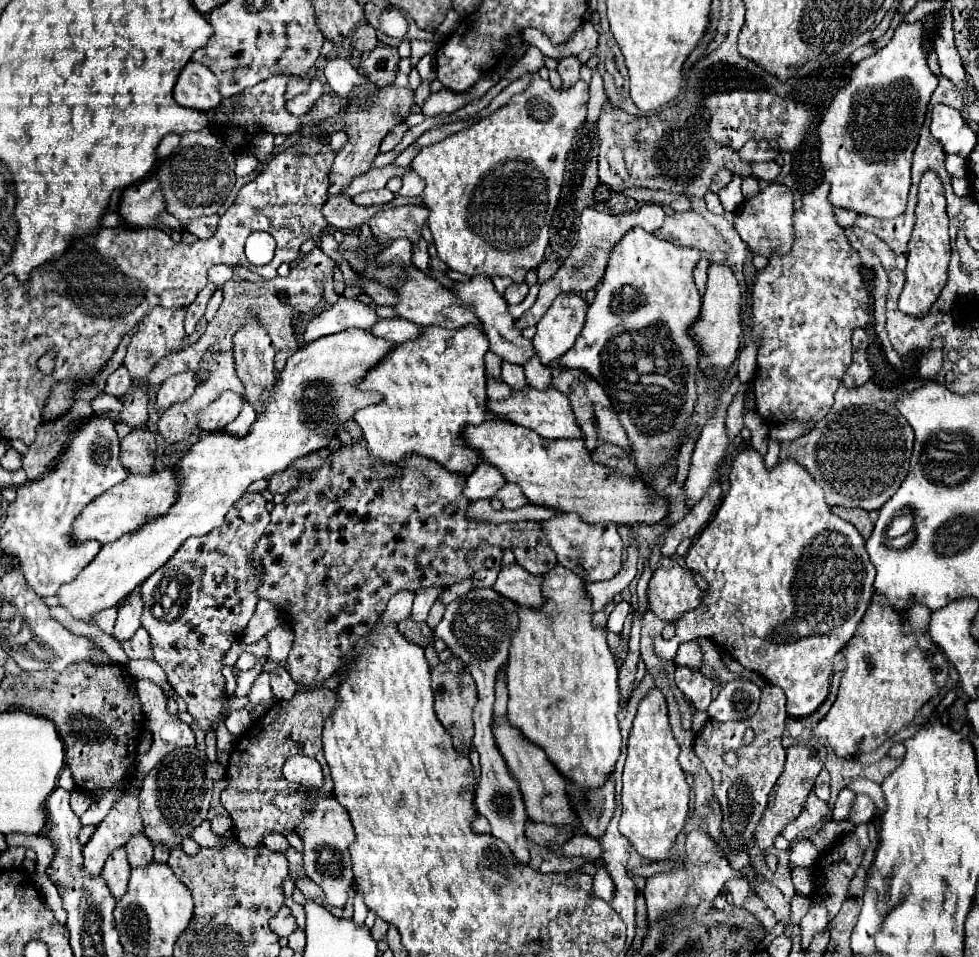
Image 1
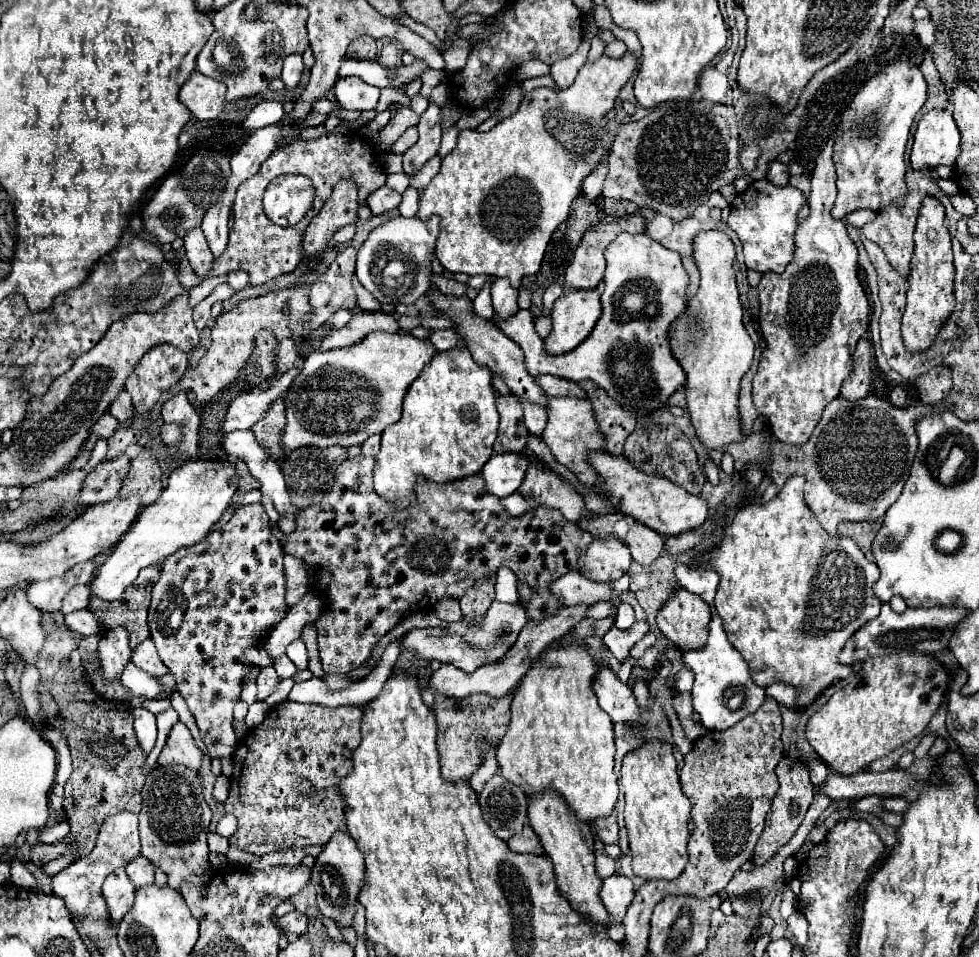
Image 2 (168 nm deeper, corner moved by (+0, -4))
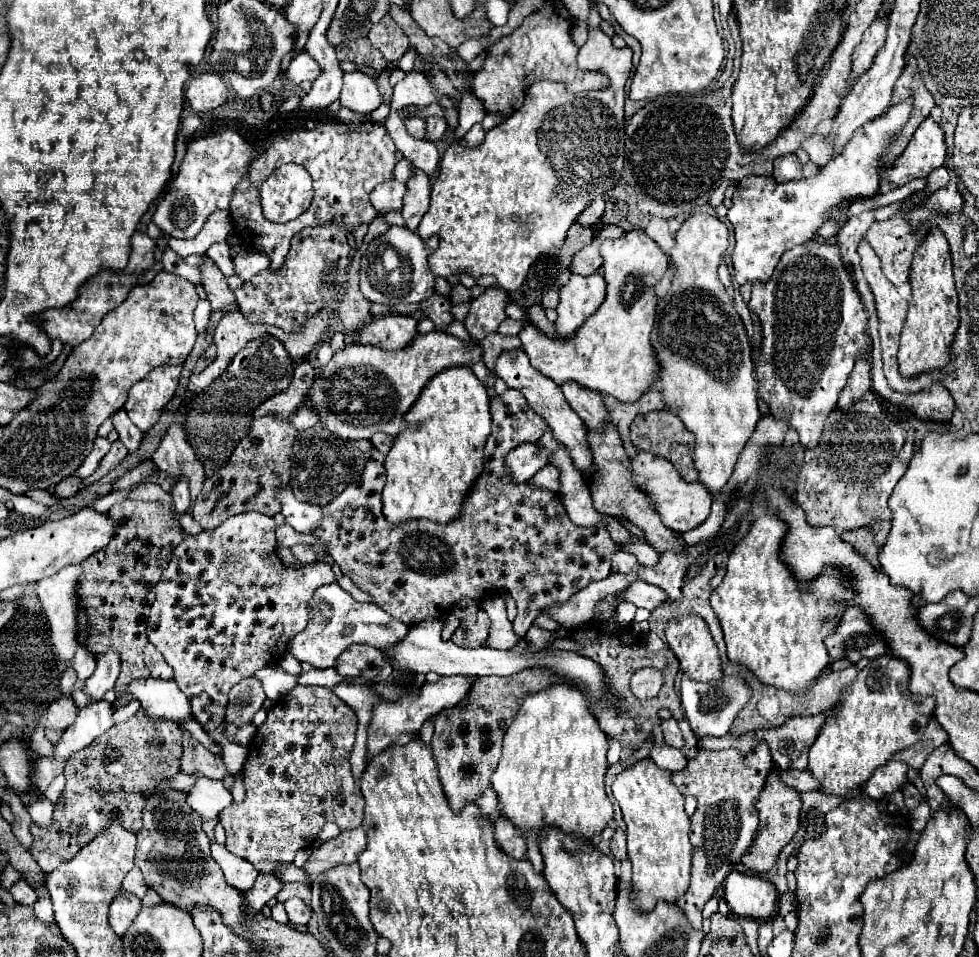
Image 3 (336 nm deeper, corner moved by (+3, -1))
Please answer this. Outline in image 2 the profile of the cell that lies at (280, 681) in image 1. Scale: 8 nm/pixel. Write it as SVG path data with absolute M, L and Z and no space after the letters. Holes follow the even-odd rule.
M262 667L262 669L260 669L260 675L258 675L258 679L256 679L256 685L258 685L256 701L264 701L270 693L274 693L276 687L278 687L278 683L280 683L280 679L278 679L274 667Z

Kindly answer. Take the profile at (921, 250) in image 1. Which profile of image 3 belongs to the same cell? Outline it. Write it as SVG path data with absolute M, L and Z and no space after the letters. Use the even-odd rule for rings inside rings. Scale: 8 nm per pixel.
M935 226L915 248L913 264L909 272L909 282L913 288L913 304L907 310L905 326L899 336L899 370L905 378L933 368L941 368L949 360L953 334L959 326L957 310L957 290L951 274L949 242L945 234Z

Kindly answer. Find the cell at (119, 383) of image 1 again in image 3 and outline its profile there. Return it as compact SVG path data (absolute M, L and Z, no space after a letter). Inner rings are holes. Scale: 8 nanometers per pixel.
M123 408L117 410L117 412L111 416L111 420L113 420L115 430L119 432L119 440L127 446L129 452L135 452L137 446L139 446L139 442L141 442L141 438L143 438L141 430L129 420L129 416L127 416L127 412L125 412Z

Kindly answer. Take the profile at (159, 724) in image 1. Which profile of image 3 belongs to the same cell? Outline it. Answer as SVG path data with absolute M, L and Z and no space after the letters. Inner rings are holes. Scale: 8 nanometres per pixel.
M183 730L183 754L179 762L185 774L199 772L215 780L223 780L227 774L227 768L223 766L221 756L215 756L209 750L205 750L187 730Z

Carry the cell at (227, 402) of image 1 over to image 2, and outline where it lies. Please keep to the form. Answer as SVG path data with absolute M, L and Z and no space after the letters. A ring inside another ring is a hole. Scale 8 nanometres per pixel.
M292 367L288 373L276 377L276 385L270 385L266 391L250 391L250 393L240 393L228 407L228 415L224 421L224 431L236 431L236 429L250 429L264 413L268 411L268 405L282 397L296 375L300 373L298 367Z

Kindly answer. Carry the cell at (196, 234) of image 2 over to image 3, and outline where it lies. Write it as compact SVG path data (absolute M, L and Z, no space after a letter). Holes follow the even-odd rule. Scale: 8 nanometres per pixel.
M203 254L203 262L199 264L199 270L201 270L203 288L207 292L207 300L211 302L211 308L225 310L229 306L235 306L235 298L225 282L225 276L221 274L217 264L213 264L213 260L207 254Z

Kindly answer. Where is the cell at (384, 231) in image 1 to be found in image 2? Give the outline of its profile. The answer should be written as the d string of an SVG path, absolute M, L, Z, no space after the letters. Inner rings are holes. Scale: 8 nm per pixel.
M432 215L428 221L420 221L418 217L406 219L396 217L388 223L374 229L356 259L356 277L358 281L380 301L380 303L404 303L412 305L420 295L424 295L432 287L432 259L436 237L440 233L440 217Z

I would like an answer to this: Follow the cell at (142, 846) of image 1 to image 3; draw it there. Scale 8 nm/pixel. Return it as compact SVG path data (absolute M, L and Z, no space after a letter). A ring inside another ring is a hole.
M133 868L133 870L125 876L123 888L129 890L129 892L133 892L137 898L143 898L143 896L145 896L147 884L145 884L145 878L143 878L143 874L141 874L139 868Z

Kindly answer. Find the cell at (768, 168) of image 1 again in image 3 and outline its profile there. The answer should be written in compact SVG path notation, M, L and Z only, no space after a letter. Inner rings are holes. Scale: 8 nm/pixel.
M785 154L785 156L779 156L773 164L773 178L775 182L791 182L791 180L801 180L803 174L801 174L801 164L797 160L795 154Z

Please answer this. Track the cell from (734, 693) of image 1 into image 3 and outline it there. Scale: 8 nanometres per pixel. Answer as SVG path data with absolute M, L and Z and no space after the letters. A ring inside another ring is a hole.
M683 674L681 680L681 702L685 716L691 724L691 730L697 738L703 736L725 736L737 714L745 708L745 704L751 700L751 686L741 676L721 676L715 682L697 682L691 680L687 674Z

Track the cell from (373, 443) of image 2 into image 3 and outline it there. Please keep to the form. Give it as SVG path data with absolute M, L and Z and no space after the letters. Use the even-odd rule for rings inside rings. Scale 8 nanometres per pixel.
M373 434L373 438L371 438L373 446L375 446L379 452L383 452L383 454L389 452L391 440L393 440L393 436L389 436L389 434Z

